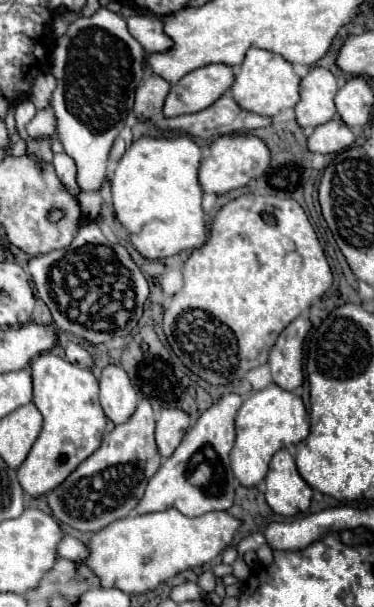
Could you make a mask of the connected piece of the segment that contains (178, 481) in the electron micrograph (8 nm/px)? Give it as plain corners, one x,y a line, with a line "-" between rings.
229,393
201,413
197,423
185,433
175,453
163,461
159,471
151,477
151,483
147,483
147,491
139,501
139,507
135,507
137,515
175,507
183,515
197,517
209,511
225,511
233,505
233,495
239,481
231,471
229,451
233,449
235,441
233,421
241,403
243,397
239,397
237,393

